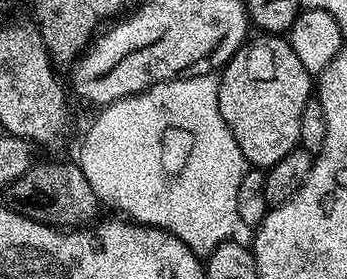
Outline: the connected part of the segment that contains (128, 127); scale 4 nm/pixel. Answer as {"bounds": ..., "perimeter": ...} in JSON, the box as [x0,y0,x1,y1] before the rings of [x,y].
{"bounds":[76,73,248,255],"perimeter":[[[210,73],[190,76],[194,75],[159,81],[135,97],[105,106],[87,131],[76,163],[84,171],[84,179],[92,183],[99,202],[115,205],[122,212],[119,214],[137,224],[176,235],[193,253],[209,255],[240,229],[236,195],[240,195],[240,179],[246,174],[248,162],[240,151],[240,143],[228,131],[224,115],[220,115],[219,78]]]}

